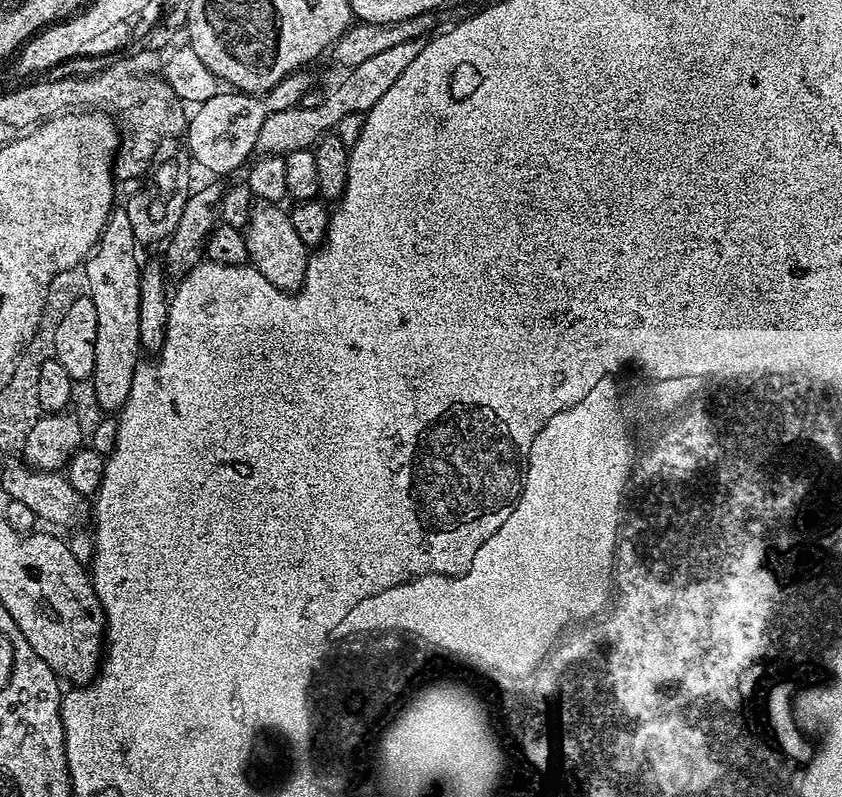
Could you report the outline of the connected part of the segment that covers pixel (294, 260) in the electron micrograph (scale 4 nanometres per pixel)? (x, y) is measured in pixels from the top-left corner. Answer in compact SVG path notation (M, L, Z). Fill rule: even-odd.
M255 201L244 229L249 263L268 282L284 291L299 291L304 284L310 250L294 229L291 215L279 203Z

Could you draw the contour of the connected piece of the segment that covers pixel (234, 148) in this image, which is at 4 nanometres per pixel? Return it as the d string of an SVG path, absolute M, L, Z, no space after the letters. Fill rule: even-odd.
M220 90L191 113L186 141L192 156L208 172L232 172L245 167L244 159L255 153L259 128L270 113L261 97L247 92Z

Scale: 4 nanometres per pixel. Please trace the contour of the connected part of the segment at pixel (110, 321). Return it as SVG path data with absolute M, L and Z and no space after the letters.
M114 210L108 215L106 226L100 235L100 241L92 249L91 256L83 263L88 275L87 295L91 296L98 310L98 338L94 338L94 374L90 381L96 400L112 414L124 407L130 398L130 388L134 386L136 367L142 363L142 349L138 334L138 298L140 297L141 257L136 257L138 245L134 238L134 229L130 227L130 218L122 210Z

